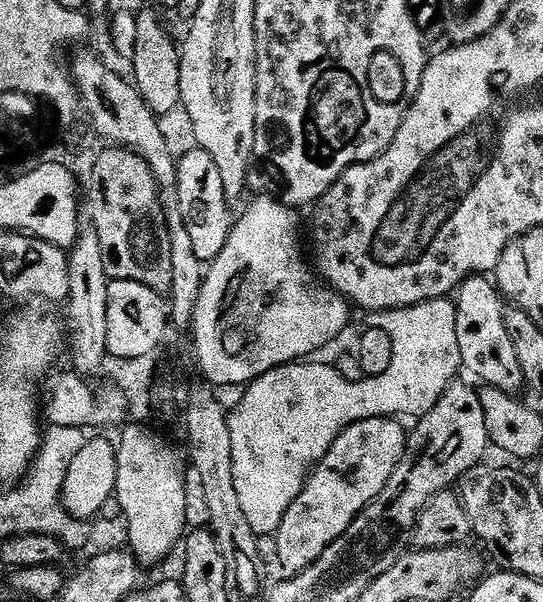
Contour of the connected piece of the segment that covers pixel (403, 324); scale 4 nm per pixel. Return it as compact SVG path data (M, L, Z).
M437 299L434 301L423 301L417 305L408 305L405 309L390 309L383 314L382 326L389 332L390 339L393 340L393 362L390 367L382 374L373 376L371 379L365 379L360 382L351 382L344 378L336 369L335 364L328 363L323 365L322 362L316 361L320 359L301 359L293 361L291 365L279 365L276 369L271 369L269 373L263 373L257 381L251 382L243 390L244 393L240 397L240 402L236 405L236 410L231 410L228 418L230 427L231 446L233 447L233 473L234 486L238 489L238 495L241 496L243 514L250 527L257 535L275 534L280 526L283 516L286 515L287 509L299 497L299 493L303 491L305 482L309 478L315 466L323 459L329 451L331 445L337 439L341 432L356 421L368 420L371 417L391 417L395 418L396 413L409 413L412 419L419 418L425 413L429 413L431 409L438 403L448 386L457 380L458 374L461 372L460 363L460 344L458 343L458 327L456 326L456 306L451 300Z

